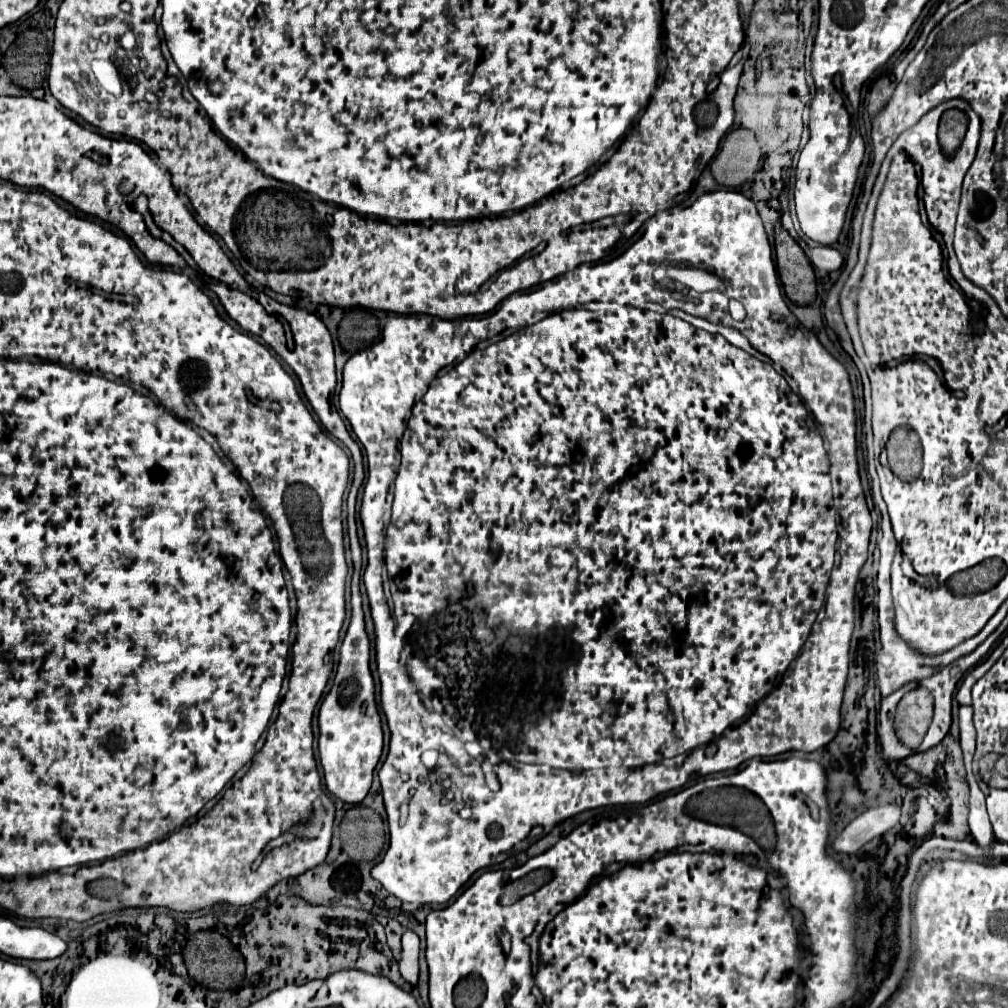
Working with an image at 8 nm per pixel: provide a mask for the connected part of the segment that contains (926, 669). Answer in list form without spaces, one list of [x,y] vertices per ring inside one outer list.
[[[874,471],[870,474],[873,474],[870,475],[872,476],[872,499],[874,505],[881,513],[880,527],[883,529],[883,537],[881,537],[881,540],[878,543],[881,556],[877,574],[877,611],[881,649],[879,649],[879,653],[877,653],[874,660],[874,667],[877,675],[877,686],[879,689],[881,689],[881,695],[883,695],[883,697],[887,697],[889,693],[895,693],[897,689],[901,689],[901,687],[903,687],[903,685],[907,685],[907,683],[919,683],[919,681],[923,681],[925,677],[931,677],[933,673],[937,673],[937,671],[939,671],[939,669],[943,669],[945,665],[949,665],[949,663],[957,661],[961,655],[969,655],[969,653],[971,653],[971,651],[973,651],[977,645],[981,645],[981,641],[985,641],[985,637],[989,635],[989,629],[983,629],[983,631],[981,631],[979,635],[975,635],[973,639],[969,639],[969,641],[965,641],[965,643],[957,645],[955,649],[951,649],[951,651],[947,651],[947,653],[943,653],[943,655],[937,655],[937,657],[925,657],[925,655],[921,657],[921,655],[919,655],[919,653],[915,653],[915,651],[913,651],[909,645],[905,645],[903,641],[899,641],[899,637],[895,637],[895,623],[893,623],[895,613],[893,613],[893,601],[891,601],[891,581],[889,581],[889,569],[891,569],[893,555],[895,555],[895,549],[897,549],[897,541],[895,541],[895,537],[893,537],[893,529],[886,503],[884,502],[881,494],[879,479],[878,477],[875,477],[877,475]]]

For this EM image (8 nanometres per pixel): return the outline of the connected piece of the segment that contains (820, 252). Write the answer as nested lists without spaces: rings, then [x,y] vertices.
[[[817,245],[815,249],[811,249],[811,263],[815,269],[819,269],[821,273],[831,273],[837,271],[843,265],[843,257],[837,249],[827,247],[827,245]]]

